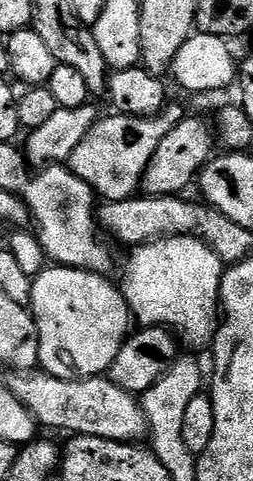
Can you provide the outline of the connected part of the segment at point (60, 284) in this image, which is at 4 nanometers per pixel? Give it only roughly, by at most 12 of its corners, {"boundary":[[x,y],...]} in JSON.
{"boundary":[[43,268],[30,304],[39,365],[109,373],[132,332],[121,287]]}

